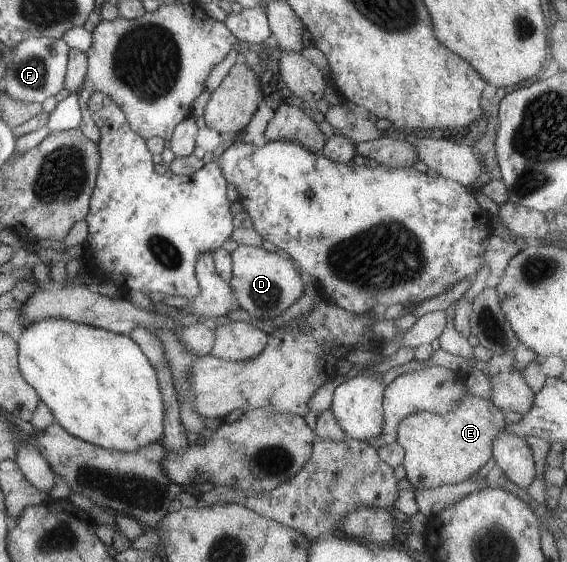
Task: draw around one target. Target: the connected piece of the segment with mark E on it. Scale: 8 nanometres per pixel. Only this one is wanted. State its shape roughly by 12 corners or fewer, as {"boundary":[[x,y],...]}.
{"boundary":[[468,393],[404,417],[417,490],[463,482],[493,456],[505,413]]}

